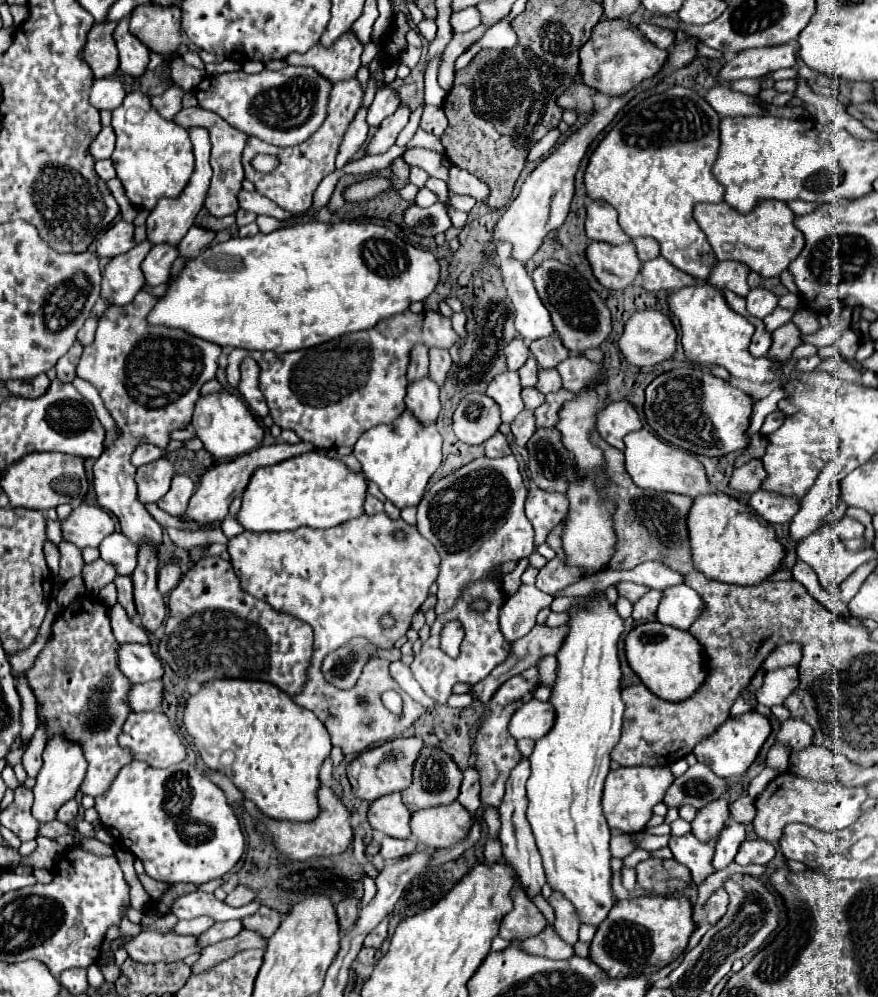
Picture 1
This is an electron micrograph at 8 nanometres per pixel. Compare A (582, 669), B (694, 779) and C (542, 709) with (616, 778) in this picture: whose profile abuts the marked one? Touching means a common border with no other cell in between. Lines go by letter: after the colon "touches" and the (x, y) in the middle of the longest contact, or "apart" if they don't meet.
A: touches (601, 802)
B: touches (667, 789)
C: apart

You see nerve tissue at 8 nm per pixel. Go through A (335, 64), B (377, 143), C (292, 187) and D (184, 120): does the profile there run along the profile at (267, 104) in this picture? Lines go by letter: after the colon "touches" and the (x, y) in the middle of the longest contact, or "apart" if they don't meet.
A: touches (314, 68)
B: apart
C: touches (302, 141)
D: touches (223, 119)

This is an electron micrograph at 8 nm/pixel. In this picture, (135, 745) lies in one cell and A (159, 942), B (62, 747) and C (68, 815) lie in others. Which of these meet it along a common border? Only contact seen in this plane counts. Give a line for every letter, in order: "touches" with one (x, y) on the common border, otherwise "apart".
A: apart
B: apart
C: apart

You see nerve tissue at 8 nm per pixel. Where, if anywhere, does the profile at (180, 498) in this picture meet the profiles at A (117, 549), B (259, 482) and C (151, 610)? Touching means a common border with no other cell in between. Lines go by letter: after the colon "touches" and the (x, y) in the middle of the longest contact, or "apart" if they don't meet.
A: apart
B: apart
C: apart

